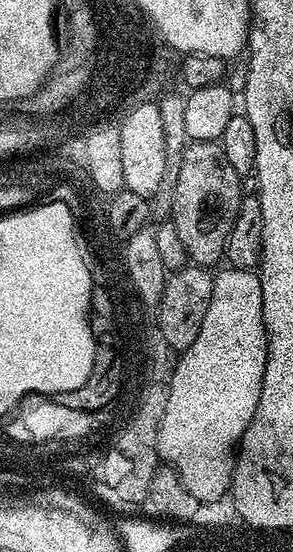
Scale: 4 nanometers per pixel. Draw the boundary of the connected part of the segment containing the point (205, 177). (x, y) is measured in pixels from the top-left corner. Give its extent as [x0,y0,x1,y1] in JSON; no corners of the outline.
[172,143,243,267]

